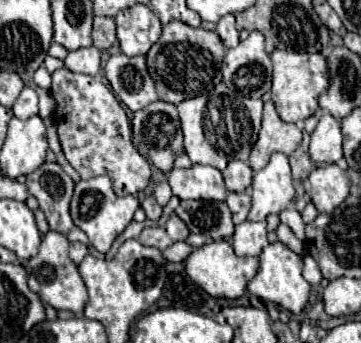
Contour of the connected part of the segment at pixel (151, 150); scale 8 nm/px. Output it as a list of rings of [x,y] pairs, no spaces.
[[[152,102],[144,110],[138,110],[132,118],[132,140],[136,150],[158,170],[170,172],[174,166],[174,160],[184,154],[182,144],[182,130],[178,120],[178,110],[174,104],[168,102]]]

